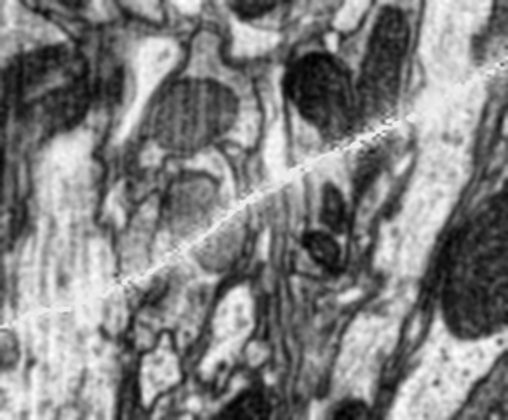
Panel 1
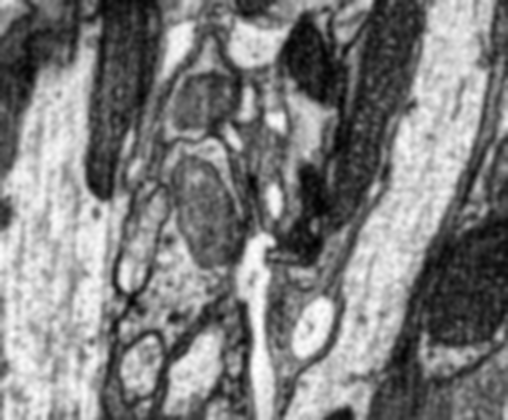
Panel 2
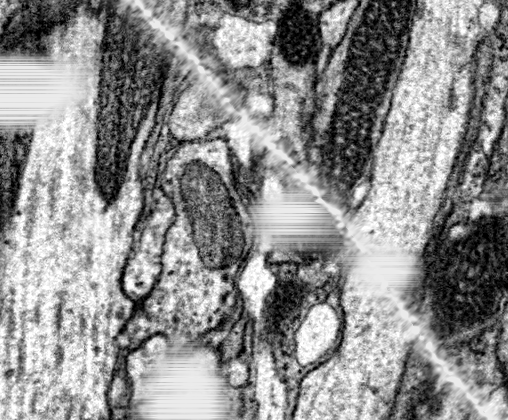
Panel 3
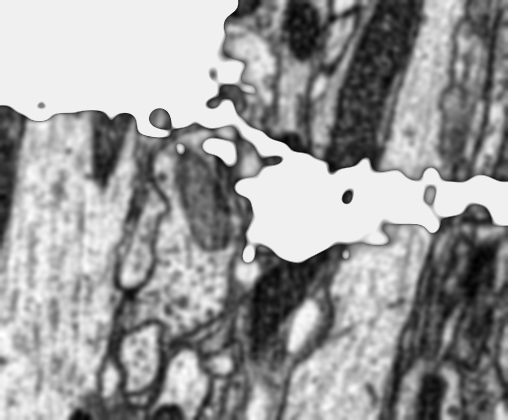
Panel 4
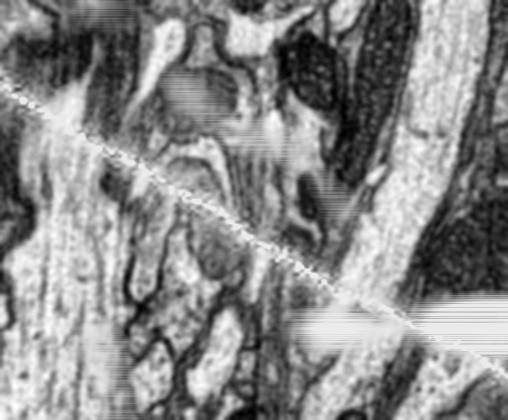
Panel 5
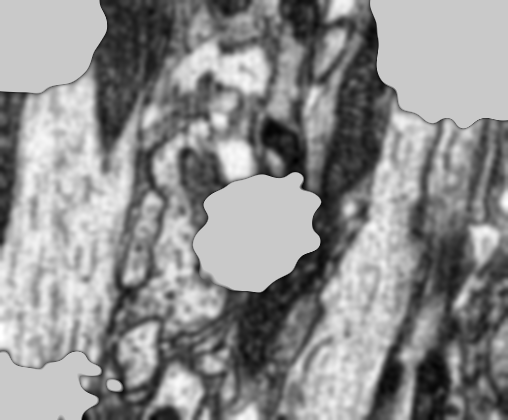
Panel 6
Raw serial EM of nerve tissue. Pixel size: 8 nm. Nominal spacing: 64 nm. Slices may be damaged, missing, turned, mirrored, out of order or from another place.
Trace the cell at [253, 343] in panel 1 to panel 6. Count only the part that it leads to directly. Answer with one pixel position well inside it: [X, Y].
[209, 364]

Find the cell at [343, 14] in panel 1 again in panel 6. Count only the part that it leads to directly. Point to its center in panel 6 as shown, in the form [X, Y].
[333, 45]

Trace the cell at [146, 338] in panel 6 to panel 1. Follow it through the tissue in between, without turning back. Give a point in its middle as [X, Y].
[159, 371]

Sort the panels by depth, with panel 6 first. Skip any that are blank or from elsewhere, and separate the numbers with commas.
6, 4, 3, 2, 5, 1

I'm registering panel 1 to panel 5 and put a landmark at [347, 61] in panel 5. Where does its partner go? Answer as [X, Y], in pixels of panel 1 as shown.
[346, 71]

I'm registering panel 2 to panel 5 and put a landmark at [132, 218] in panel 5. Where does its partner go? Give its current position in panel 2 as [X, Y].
[123, 213]

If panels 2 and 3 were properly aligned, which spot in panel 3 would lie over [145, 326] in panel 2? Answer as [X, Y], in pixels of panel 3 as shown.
[152, 333]

